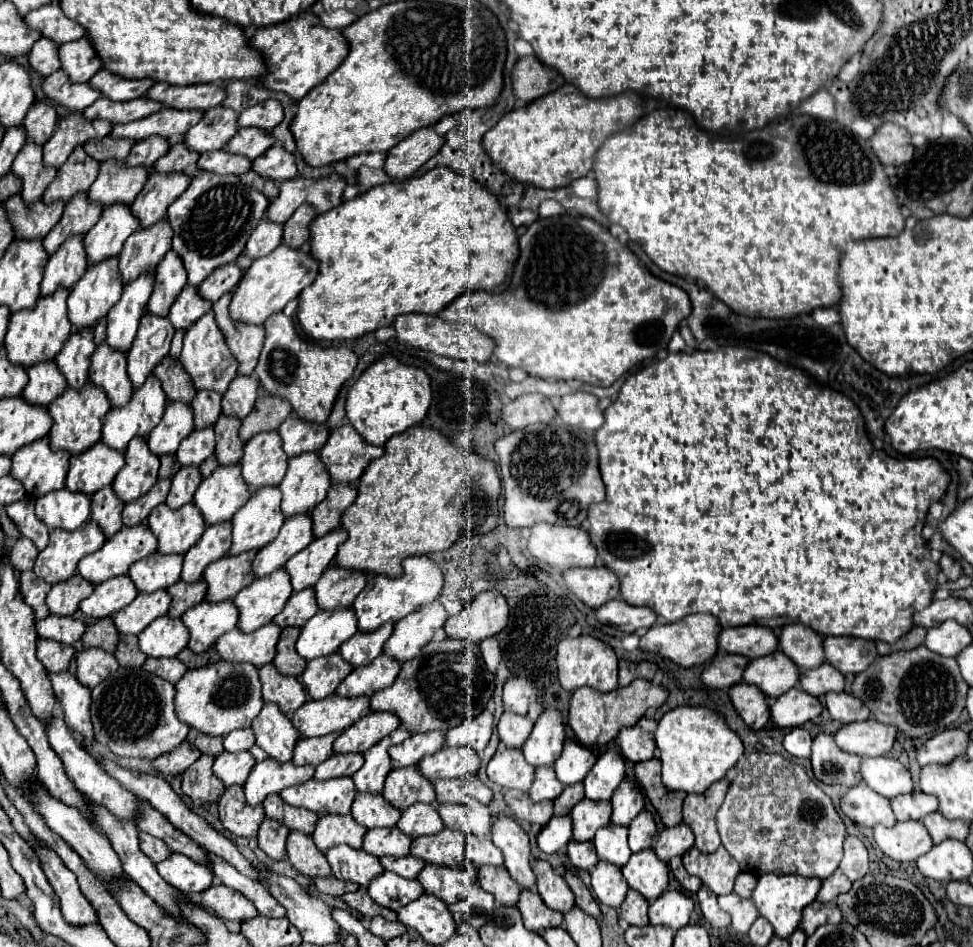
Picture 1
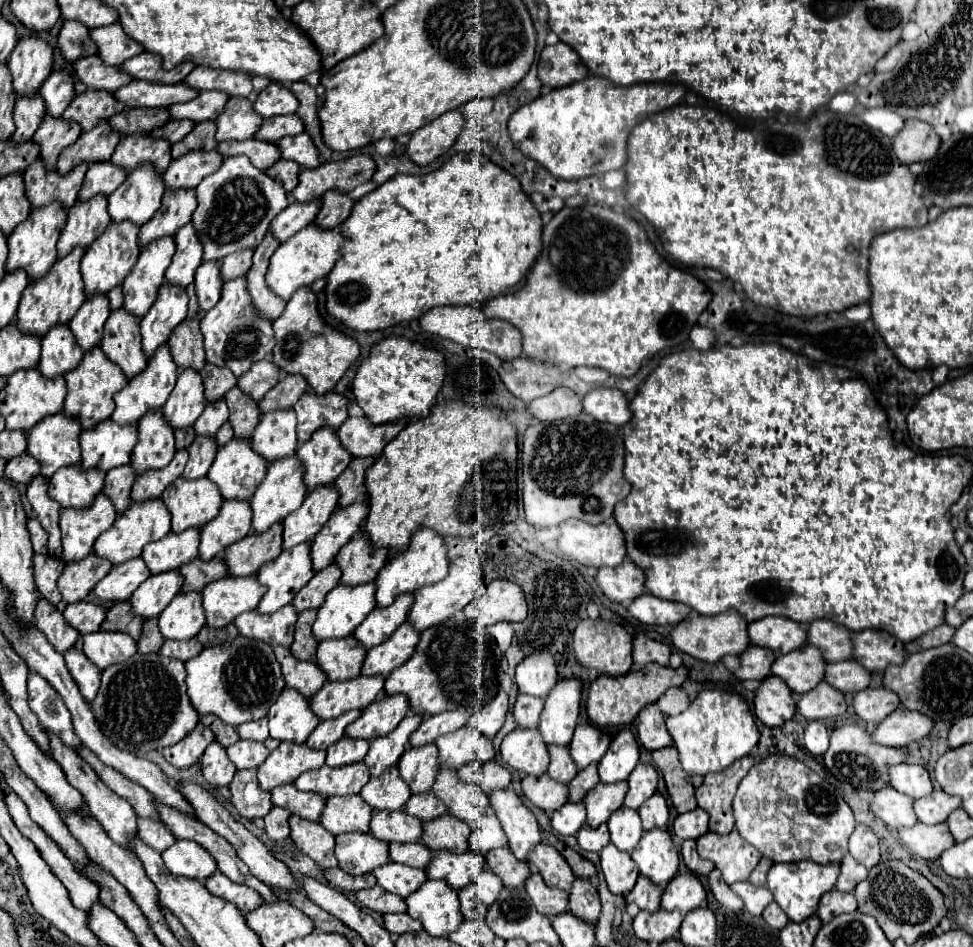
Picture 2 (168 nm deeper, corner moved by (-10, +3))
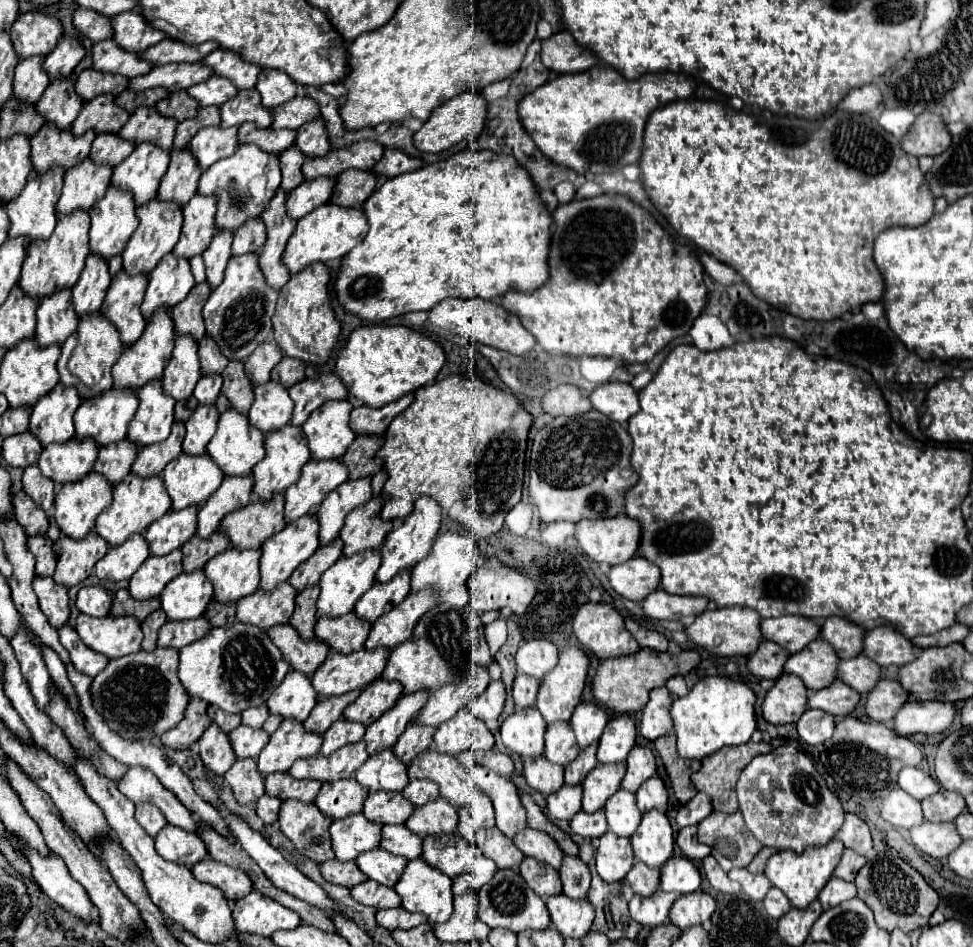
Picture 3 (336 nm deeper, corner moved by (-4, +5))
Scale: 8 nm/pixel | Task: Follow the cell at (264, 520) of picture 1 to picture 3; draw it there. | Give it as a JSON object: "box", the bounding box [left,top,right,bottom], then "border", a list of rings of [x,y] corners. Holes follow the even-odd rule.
{"box":[252,424,310,500],"border":[[[286,424],[284,428],[270,432],[264,440],[264,450],[266,450],[266,456],[254,466],[254,472],[252,472],[254,474],[254,494],[260,500],[270,500],[274,492],[284,492],[290,484],[294,484],[294,480],[298,480],[302,466],[310,458],[310,450],[306,444],[304,430],[292,424]]]}

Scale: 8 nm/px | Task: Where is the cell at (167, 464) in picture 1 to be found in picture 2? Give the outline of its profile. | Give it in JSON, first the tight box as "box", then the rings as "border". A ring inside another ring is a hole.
{"box":[176,430,194,450],"border":[[[176,430],[176,450],[188,450],[194,442],[192,430]]]}

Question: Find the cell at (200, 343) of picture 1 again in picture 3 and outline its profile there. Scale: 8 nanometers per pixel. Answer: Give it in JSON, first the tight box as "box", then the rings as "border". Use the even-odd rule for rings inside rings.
{"box":[202,252,278,360],"border":[[[250,252],[250,254],[242,254],[242,256],[232,256],[224,274],[224,280],[220,282],[218,288],[212,290],[202,316],[206,322],[206,334],[210,334],[218,346],[222,348],[226,358],[238,358],[238,360],[246,360],[250,356],[250,352],[254,352],[254,348],[262,342],[266,342],[272,336],[272,322],[270,318],[274,316],[276,310],[276,302],[278,302],[278,290],[274,290],[272,286],[266,284],[266,278],[258,266],[258,254]]]}

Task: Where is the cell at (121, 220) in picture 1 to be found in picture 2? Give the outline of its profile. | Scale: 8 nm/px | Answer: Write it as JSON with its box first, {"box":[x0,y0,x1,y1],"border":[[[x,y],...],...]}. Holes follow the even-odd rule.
{"box":[108,166,164,226],"border":[[[140,166],[126,176],[124,184],[108,198],[108,214],[112,222],[130,220],[136,226],[148,222],[160,208],[164,182],[152,166]]]}

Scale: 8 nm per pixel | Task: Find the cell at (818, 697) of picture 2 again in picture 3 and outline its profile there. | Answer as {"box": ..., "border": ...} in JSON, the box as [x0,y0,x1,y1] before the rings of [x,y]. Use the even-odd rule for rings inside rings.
{"box":[808,680,860,716],"border":[[[834,680],[830,686],[810,692],[808,706],[810,708],[820,708],[824,712],[832,712],[834,716],[846,716],[850,714],[860,702],[860,694],[844,684],[842,680]]]}

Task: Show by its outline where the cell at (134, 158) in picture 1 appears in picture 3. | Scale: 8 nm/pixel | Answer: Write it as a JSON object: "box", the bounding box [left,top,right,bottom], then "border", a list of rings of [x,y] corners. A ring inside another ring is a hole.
{"box":[156,90,198,122],"border":[[[178,90],[178,92],[172,92],[168,98],[160,100],[156,104],[156,108],[162,116],[170,116],[170,118],[176,118],[180,122],[180,120],[196,116],[198,102],[192,96],[188,96],[186,90]]]}

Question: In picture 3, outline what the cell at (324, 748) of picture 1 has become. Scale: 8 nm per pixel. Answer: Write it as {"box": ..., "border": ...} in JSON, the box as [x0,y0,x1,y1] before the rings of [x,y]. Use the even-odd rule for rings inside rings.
{"box":[304,688,360,734],"border":[[[356,688],[356,690],[346,692],[346,694],[342,694],[342,696],[328,696],[328,698],[320,698],[318,704],[312,708],[310,716],[308,716],[306,722],[304,722],[306,730],[324,734],[326,728],[330,728],[330,724],[342,716],[344,708],[346,708],[350,702],[354,702],[354,698],[356,698],[358,694],[360,694],[360,690]]]}

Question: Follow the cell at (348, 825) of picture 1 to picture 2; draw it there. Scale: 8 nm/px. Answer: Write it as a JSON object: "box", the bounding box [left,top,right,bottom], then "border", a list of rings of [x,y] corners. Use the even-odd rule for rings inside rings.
{"box":[320,796,372,836],"border":[[[360,796],[348,798],[328,798],[324,814],[320,818],[322,826],[338,836],[344,832],[370,832],[372,808]]]}

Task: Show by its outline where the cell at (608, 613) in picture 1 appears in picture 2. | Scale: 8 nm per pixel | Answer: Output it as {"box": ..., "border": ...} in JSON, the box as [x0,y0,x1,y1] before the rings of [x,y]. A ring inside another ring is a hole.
{"box":[628,594,690,626],"border":[[[642,594],[628,604],[628,612],[642,624],[674,626],[690,614],[690,608],[678,602],[668,602],[650,594]]]}

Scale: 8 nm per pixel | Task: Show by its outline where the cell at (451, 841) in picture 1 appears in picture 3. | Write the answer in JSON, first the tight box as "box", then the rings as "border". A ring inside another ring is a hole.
{"box":[406,798,458,836],"border":[[[436,798],[424,806],[418,806],[414,814],[406,820],[408,830],[418,836],[440,836],[458,830],[458,812],[448,800]]]}

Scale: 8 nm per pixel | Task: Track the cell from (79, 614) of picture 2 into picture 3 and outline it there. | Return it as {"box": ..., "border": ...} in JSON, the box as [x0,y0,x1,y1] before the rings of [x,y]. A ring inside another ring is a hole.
{"box":[76,586,112,618],"border":[[[84,586],[78,592],[76,606],[82,614],[88,616],[96,616],[96,618],[108,616],[112,606],[112,594],[102,586]]]}

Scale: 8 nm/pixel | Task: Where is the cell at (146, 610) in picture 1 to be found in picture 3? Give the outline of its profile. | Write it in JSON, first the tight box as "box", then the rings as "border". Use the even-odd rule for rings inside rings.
{"box":[130,552,182,600],"border":[[[170,552],[166,556],[150,556],[130,578],[130,594],[136,600],[148,600],[160,596],[168,580],[182,572],[182,552]]]}

